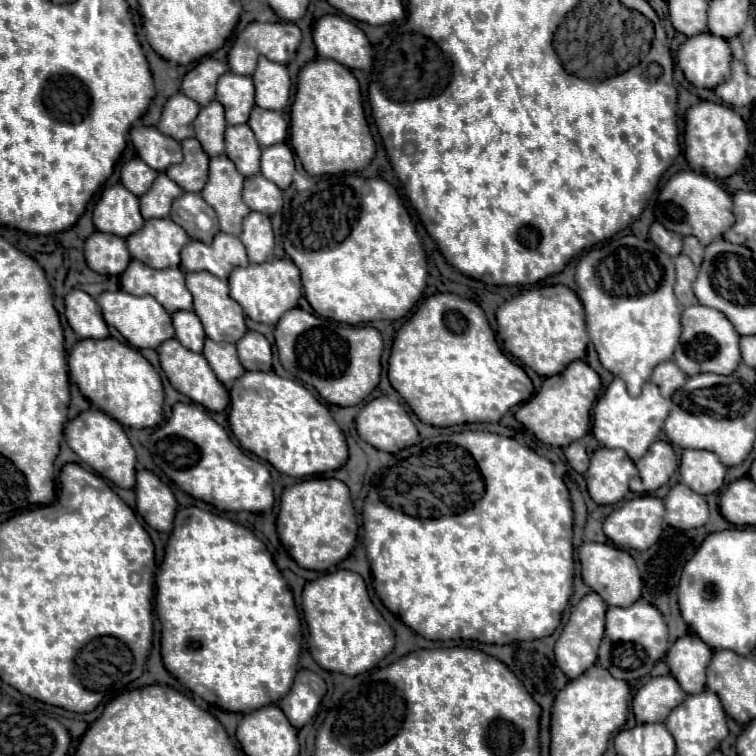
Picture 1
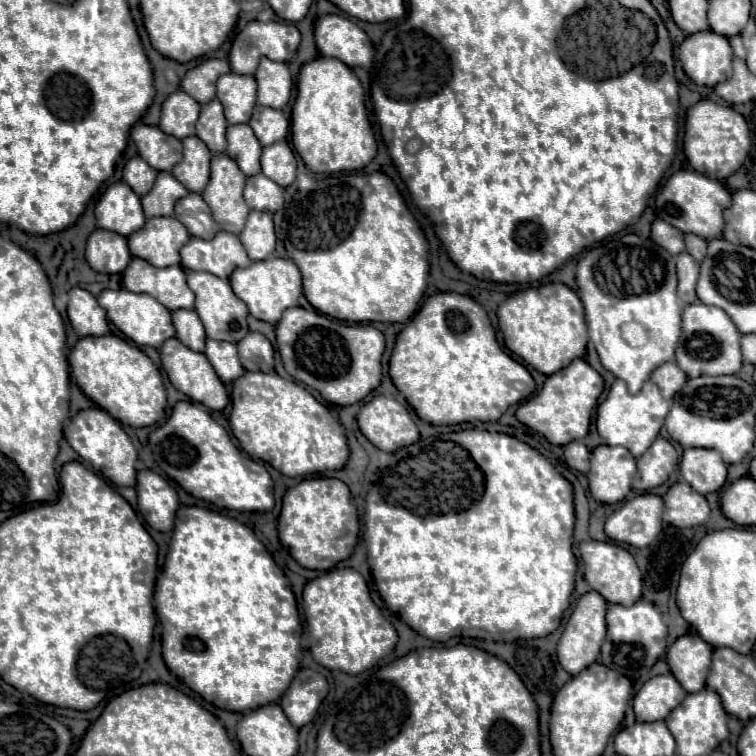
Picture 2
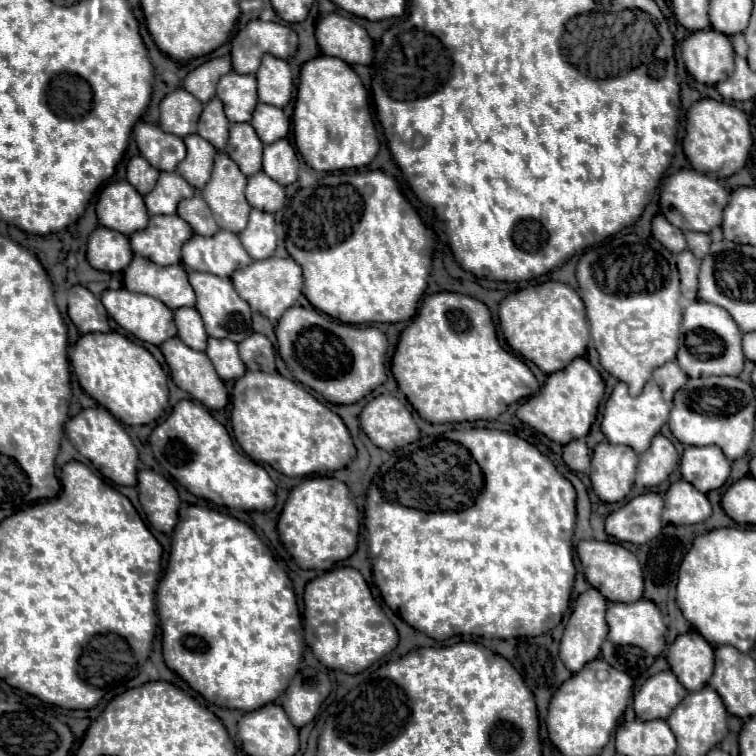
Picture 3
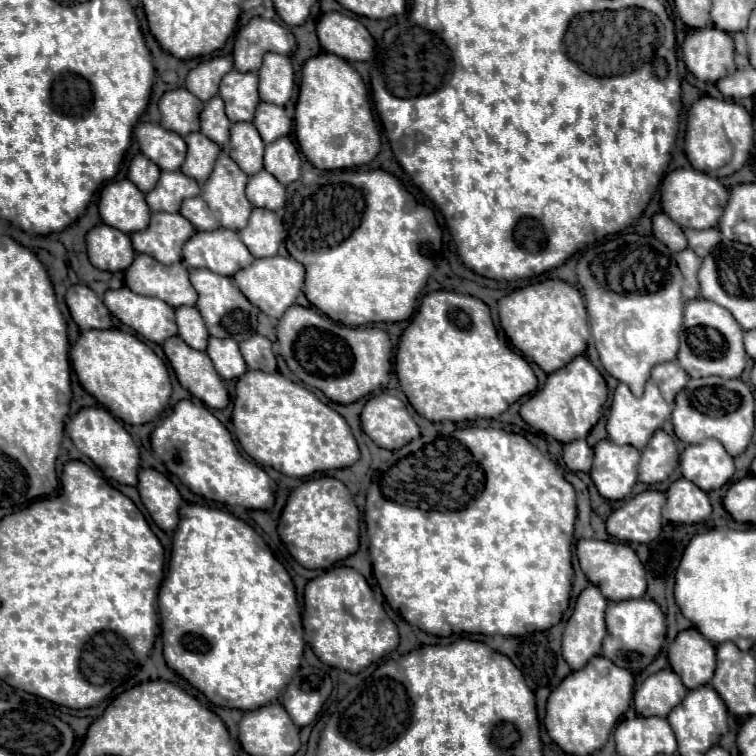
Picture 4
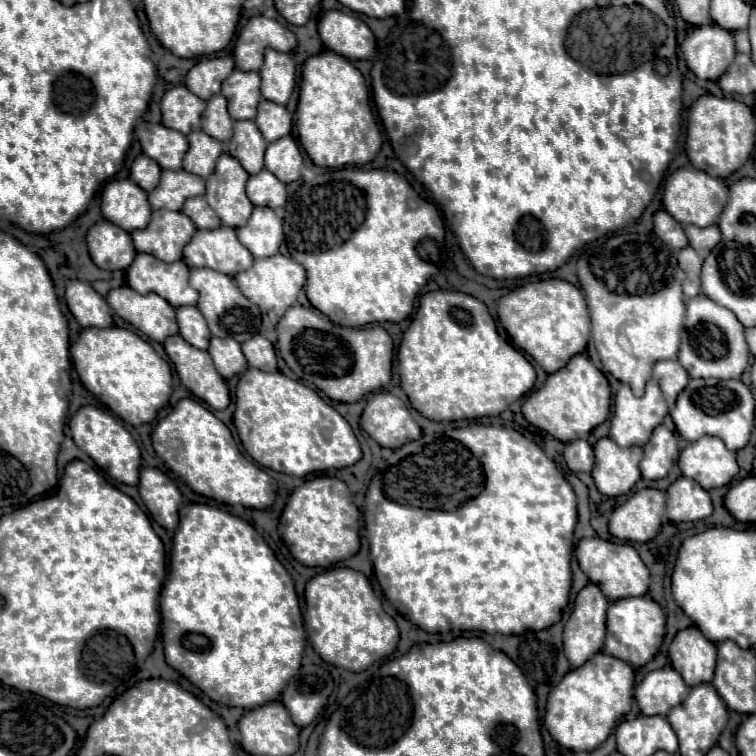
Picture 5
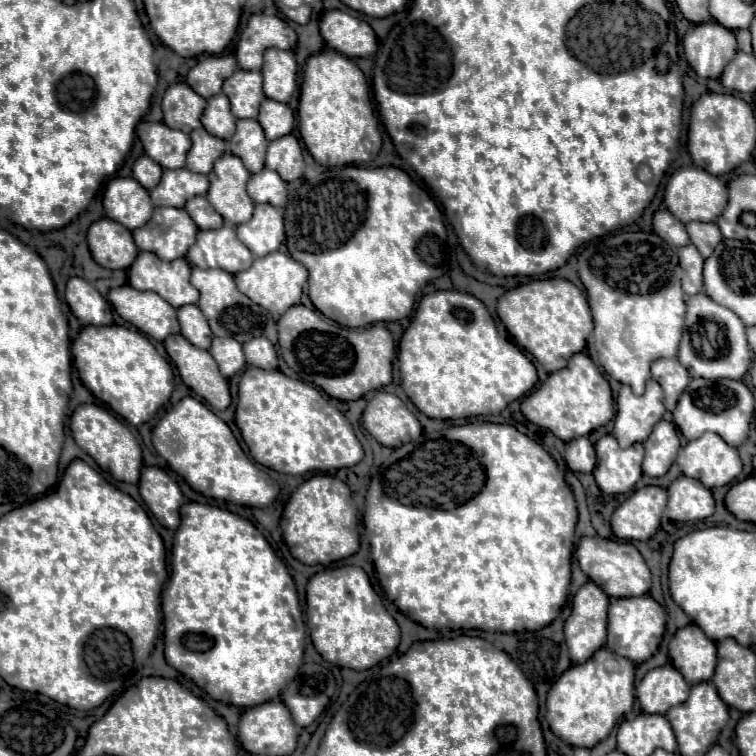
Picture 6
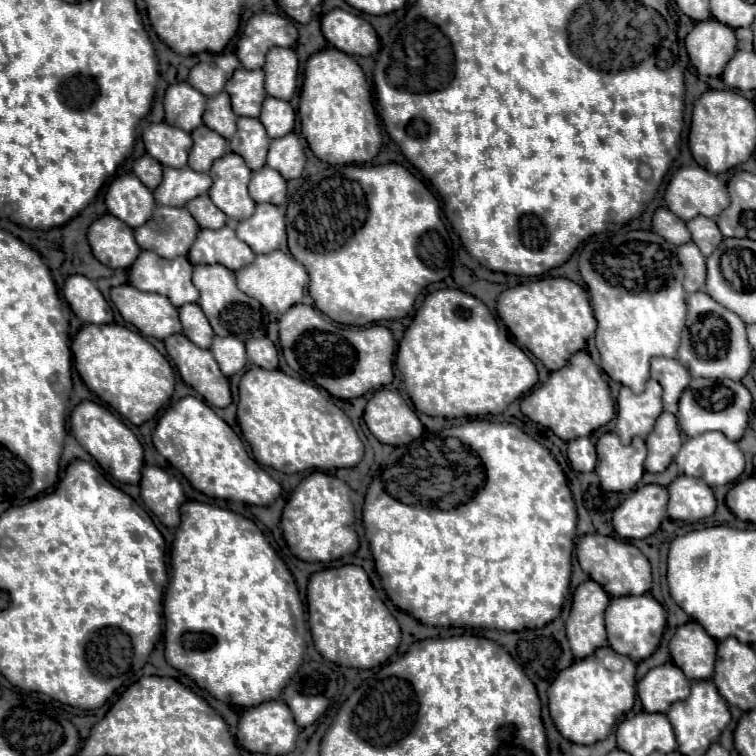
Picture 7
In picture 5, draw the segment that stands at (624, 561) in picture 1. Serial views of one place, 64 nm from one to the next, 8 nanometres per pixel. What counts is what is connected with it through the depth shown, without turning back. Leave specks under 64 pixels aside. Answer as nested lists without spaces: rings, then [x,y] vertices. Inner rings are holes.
[[[582,538],[576,546],[576,558],[582,572],[596,584],[608,600],[620,600],[630,596],[644,596],[648,592],[650,574],[638,552],[630,544],[614,544],[602,538]]]

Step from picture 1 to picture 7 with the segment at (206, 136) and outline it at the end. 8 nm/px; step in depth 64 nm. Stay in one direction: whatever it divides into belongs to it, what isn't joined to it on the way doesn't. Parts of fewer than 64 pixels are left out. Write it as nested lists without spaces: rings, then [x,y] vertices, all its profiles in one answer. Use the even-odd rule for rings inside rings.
[[[220,92],[220,94],[208,98],[206,112],[204,112],[202,120],[208,128],[218,132],[226,140],[234,136],[234,132],[236,132],[236,114],[232,112],[232,106],[230,106],[230,100],[228,100],[226,92]]]

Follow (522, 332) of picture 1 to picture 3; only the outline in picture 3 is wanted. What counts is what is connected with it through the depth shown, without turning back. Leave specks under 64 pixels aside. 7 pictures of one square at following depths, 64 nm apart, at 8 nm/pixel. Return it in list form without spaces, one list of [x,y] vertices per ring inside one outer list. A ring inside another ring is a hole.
[[[550,280],[518,290],[500,302],[498,318],[508,346],[524,360],[534,362],[544,374],[566,368],[574,358],[586,354],[590,332],[584,302],[568,284]]]

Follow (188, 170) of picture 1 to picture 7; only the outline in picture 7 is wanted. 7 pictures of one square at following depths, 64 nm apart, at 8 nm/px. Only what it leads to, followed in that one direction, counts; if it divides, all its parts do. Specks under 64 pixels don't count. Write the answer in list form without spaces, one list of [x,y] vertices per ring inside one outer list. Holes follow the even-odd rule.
[[[208,126],[196,128],[194,132],[190,132],[190,136],[194,140],[194,146],[190,150],[190,156],[192,156],[190,168],[196,172],[208,172],[212,162],[216,158],[224,156],[228,142],[220,134],[216,134],[214,130],[210,130]]]

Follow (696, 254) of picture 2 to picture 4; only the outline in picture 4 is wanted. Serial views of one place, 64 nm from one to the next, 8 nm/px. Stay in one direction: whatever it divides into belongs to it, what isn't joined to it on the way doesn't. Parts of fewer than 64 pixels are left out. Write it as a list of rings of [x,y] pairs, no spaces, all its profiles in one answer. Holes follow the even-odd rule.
[[[714,228],[708,230],[684,230],[686,238],[688,238],[688,248],[692,248],[700,258],[708,256],[712,252],[712,248],[720,242],[720,234]]]

